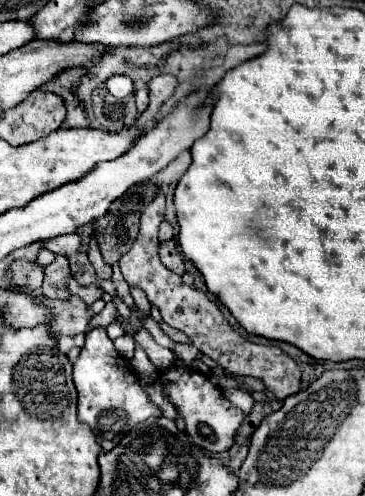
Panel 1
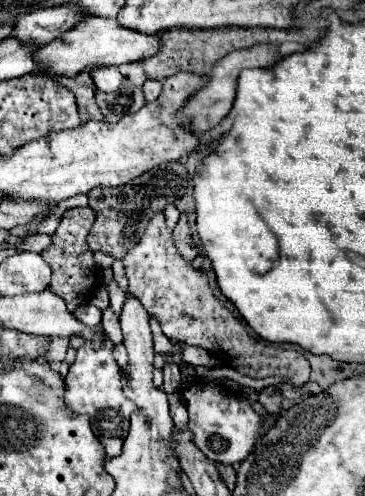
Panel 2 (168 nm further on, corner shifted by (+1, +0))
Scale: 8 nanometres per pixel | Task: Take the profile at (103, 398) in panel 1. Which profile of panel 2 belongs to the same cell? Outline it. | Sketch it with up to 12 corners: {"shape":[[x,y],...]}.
{"shape":[[86,342],[64,380],[106,456],[122,452],[130,414],[114,344]]}

